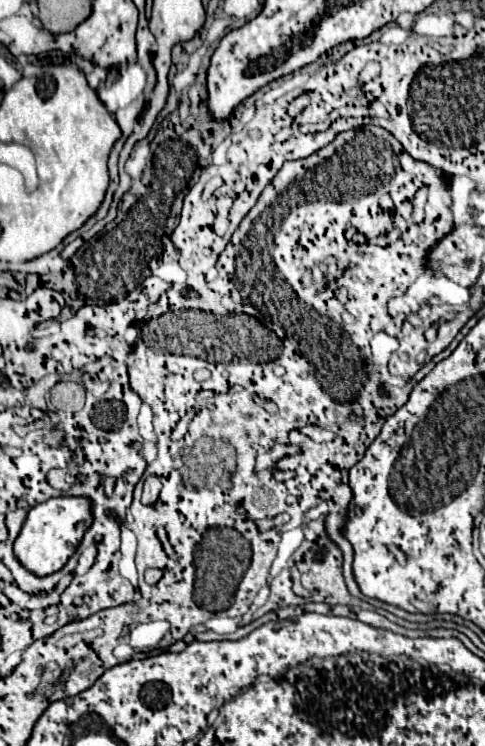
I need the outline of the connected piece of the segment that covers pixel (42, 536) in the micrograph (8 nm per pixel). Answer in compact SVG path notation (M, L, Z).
M56 497L30 509L20 535L14 541L14 555L24 569L36 577L46 577L62 569L76 551L84 531L90 527L90 503L82 497Z

